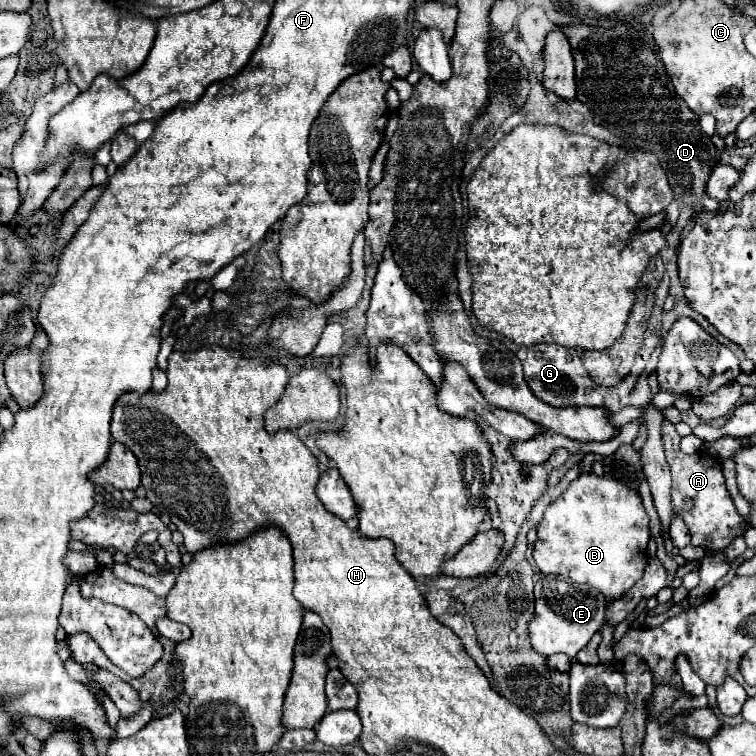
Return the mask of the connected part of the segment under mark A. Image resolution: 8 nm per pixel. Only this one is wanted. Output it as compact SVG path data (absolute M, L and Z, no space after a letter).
M666 420L662 424L662 446L672 472L672 508L686 522L694 546L722 550L744 532L744 518L736 512L732 498L726 490L722 466L702 450L694 454L684 454L680 450L680 440L682 438L676 432L676 424Z

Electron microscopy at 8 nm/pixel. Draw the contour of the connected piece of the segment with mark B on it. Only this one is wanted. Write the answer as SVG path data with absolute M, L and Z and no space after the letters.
M582 474L546 508L538 524L534 560L544 574L568 576L616 600L644 574L648 540L648 514L644 512L638 492L610 476Z

